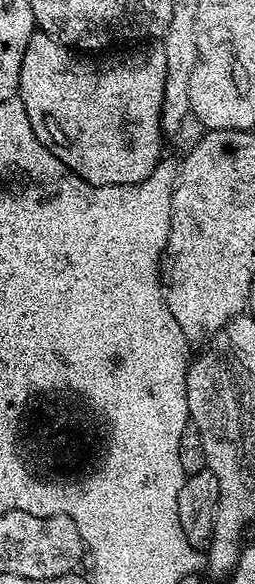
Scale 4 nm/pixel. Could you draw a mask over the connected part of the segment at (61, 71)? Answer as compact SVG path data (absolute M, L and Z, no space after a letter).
M37 29L27 41L21 62L19 98L23 101L35 137L39 137L39 141L43 141L43 145L63 161L63 165L96 187L132 185L143 181L163 158L161 110L167 60L160 45L141 45L126 51L129 51L126 55L113 55L110 59L86 57Z

